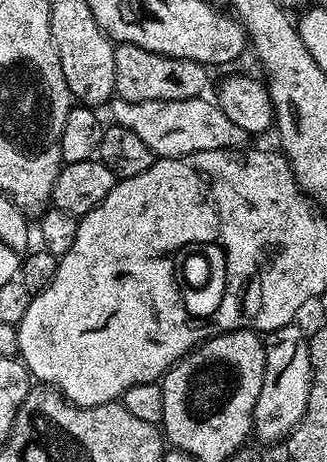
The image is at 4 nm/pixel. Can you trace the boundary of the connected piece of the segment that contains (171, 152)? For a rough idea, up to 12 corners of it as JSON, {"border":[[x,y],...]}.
{"border":[[206,97],[112,101],[110,121],[160,158],[249,135]]}

